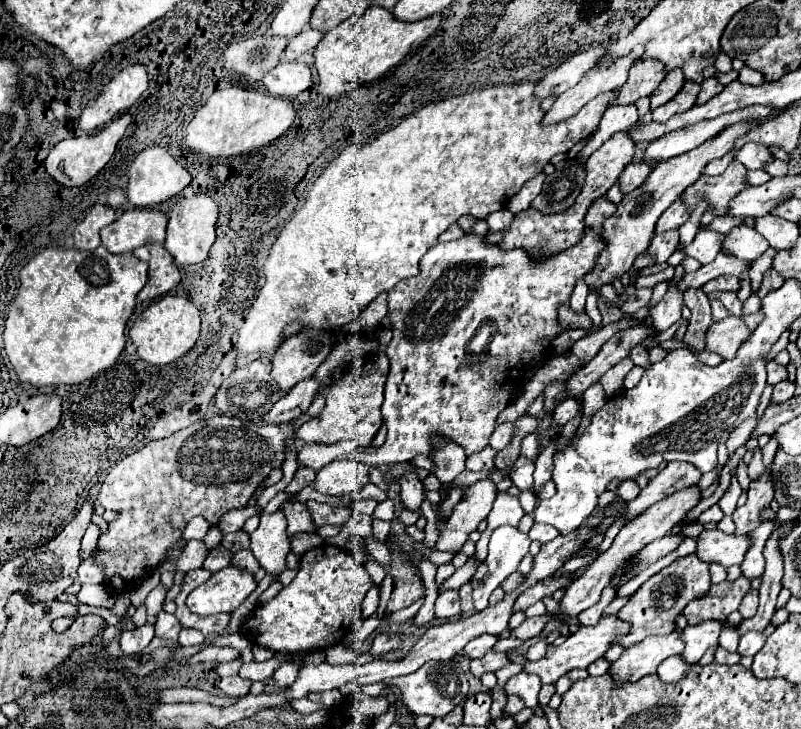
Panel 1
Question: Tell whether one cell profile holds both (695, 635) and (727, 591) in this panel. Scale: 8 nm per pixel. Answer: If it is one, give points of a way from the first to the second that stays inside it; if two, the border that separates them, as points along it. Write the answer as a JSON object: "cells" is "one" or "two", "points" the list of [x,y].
{"cells":"two","points":[[687,625],[701,624],[706,620],[717,620],[722,622],[726,621]]}

